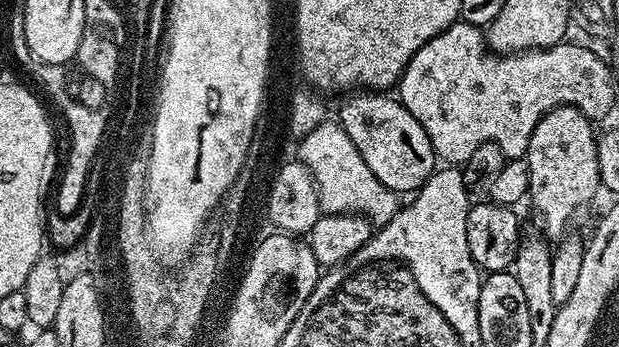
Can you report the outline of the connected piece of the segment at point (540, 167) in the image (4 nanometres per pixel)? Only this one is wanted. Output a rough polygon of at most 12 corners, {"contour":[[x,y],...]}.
{"contour":[[561,105],[532,131],[528,201],[567,236],[597,193],[591,118]]}

